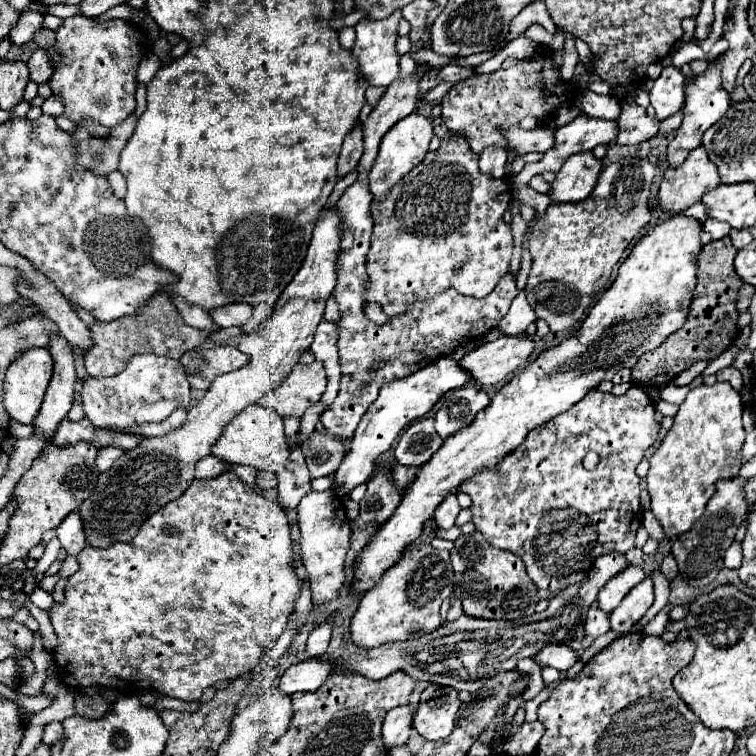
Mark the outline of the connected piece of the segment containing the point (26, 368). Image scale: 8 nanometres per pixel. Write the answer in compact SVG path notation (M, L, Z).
M30 348L8 366L6 376L4 376L4 386L2 386L4 394L2 396L4 396L4 408L10 414L10 418L14 418L22 424L32 424L36 412L40 410L48 382L52 378L52 370L54 370L54 360L46 348Z

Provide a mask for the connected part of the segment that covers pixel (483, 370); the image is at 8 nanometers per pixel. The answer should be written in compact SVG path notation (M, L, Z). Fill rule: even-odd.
M502 336L494 342L470 350L458 362L458 366L468 370L472 380L476 380L478 384L492 386L506 380L506 376L510 376L512 372L520 370L528 362L532 350L534 342L530 338Z

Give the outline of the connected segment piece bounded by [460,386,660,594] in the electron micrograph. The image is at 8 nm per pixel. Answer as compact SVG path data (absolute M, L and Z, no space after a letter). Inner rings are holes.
M632 386L624 396L590 390L572 410L566 410L560 418L552 418L552 422L546 422L540 430L532 430L524 444L508 454L496 468L484 470L460 486L462 492L472 496L470 510L476 530L482 532L492 546L520 556L528 576L538 588L548 588L558 594L570 584L580 582L596 556L608 552L624 554L634 548L636 530L642 524L638 498L640 478L636 476L636 466L644 458L644 452L656 442L658 430L660 424L654 418L654 400L642 388ZM588 450L600 456L596 470L584 470L582 466Z

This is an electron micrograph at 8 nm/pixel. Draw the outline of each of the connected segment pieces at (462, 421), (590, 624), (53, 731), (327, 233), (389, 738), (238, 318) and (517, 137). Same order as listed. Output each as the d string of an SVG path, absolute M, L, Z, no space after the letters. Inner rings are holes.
M480 386L452 390L452 394L442 398L442 406L436 412L436 432L442 438L448 438L454 432L466 428L474 416L488 406L488 402L490 396Z
M592 606L592 610L588 610L588 622L584 624L584 630L590 638L606 634L610 630L610 614L604 614L602 610Z
M50 722L50 724L46 724L42 742L48 744L48 746L52 746L52 744L58 742L60 738L62 738L62 724L60 724L60 722Z
M336 208L320 212L304 266L286 286L272 316L248 336L240 336L238 348L250 356L250 362L236 372L218 376L206 396L188 410L188 418L182 428L166 436L140 440L142 446L128 450L114 462L108 472L100 474L90 498L80 506L80 516L84 520L84 532L90 546L106 548L114 542L132 540L146 518L150 518L160 506L184 494L184 490L194 480L196 462L212 454L212 446L220 438L224 426L240 410L244 410L244 406L258 402L266 392L278 388L292 372L292 368L298 364L300 354L310 348L316 326L324 316L326 300L336 286L334 270L336 254L340 248L338 224L340 218L336 214Z
M406 702L406 704L402 704L402 706L392 708L392 710L386 714L384 724L382 724L382 730L384 730L382 736L384 736L386 748L400 746L400 744L404 744L404 742L410 738L414 712L416 712L416 710L410 706L410 702Z
M228 304L210 312L212 322L218 324L220 328L244 326L250 320L250 316L252 316L252 306L244 306L244 304Z
M520 124L504 130L504 138L508 142L510 150L516 150L520 154L528 152L546 152L552 148L554 130L546 130L542 126L536 126L532 130L524 130Z

